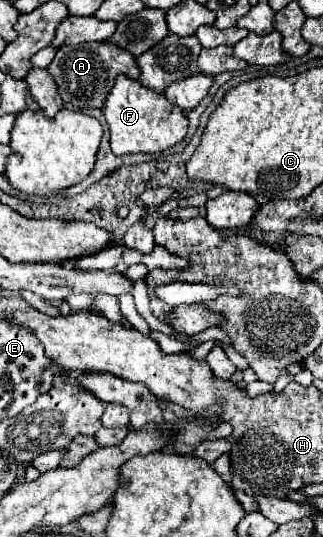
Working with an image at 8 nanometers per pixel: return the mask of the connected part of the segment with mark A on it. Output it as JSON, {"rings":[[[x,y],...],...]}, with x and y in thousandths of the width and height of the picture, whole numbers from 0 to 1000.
{"rings":[[[337,74],[269,78],[269,82],[238,82],[238,86],[195,86],[195,89],[183,89],[176,104],[164,108],[164,115],[146,130],[170,145],[195,190],[214,190],[245,205],[313,201],[368,138],[387,138],[393,145],[412,145],[412,149],[430,145],[430,127],[424,127],[418,104],[393,101],[393,93],[356,86]]]}

